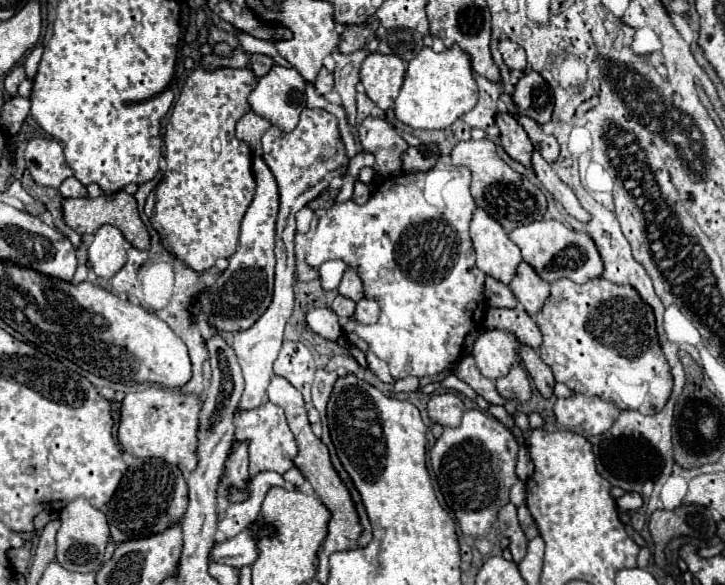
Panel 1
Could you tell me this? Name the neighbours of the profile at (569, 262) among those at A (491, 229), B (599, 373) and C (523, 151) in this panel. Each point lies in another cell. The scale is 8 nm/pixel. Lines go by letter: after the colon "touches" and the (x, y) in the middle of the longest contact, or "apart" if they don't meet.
A: touches (516, 245)
B: touches (576, 282)
C: apart

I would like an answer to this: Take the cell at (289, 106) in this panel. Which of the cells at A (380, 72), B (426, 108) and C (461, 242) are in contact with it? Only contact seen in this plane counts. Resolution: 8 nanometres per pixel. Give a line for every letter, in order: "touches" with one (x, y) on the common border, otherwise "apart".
A: apart
B: apart
C: apart

